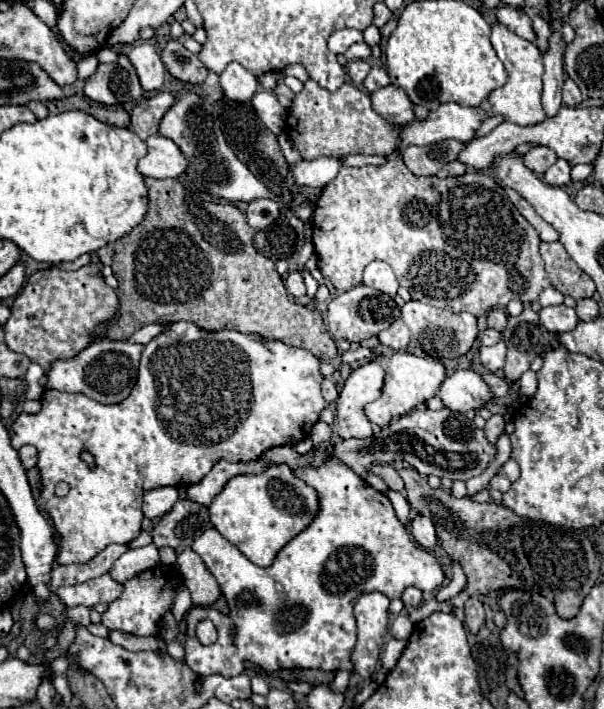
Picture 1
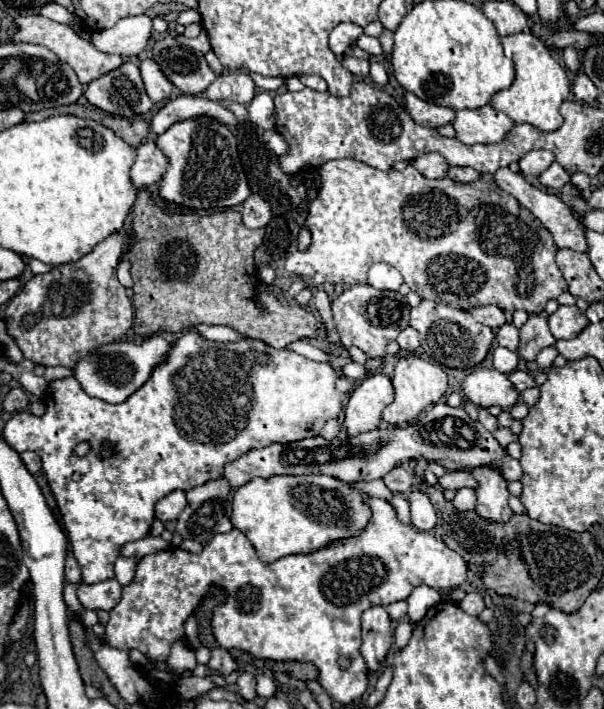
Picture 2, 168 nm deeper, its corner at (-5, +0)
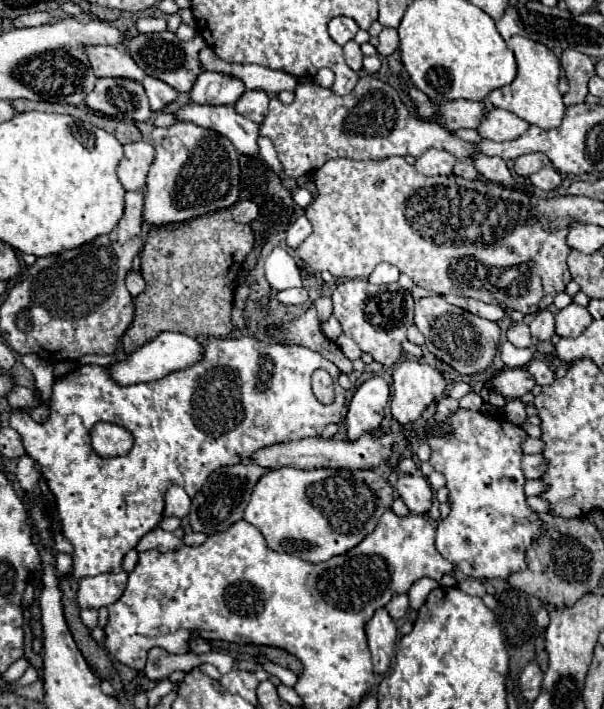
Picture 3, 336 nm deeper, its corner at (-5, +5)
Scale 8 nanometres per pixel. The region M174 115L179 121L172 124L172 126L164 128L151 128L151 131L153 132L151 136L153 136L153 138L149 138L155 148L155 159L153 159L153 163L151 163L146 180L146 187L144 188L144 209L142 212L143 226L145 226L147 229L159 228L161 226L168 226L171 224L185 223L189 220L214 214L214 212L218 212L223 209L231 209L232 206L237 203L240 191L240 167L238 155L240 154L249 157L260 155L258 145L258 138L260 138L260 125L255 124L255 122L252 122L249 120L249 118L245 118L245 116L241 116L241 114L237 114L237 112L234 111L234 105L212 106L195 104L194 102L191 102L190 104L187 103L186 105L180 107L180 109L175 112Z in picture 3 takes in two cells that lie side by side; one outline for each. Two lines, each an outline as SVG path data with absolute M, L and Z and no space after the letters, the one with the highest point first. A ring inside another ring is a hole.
M191 102L180 107L174 115L179 121L192 122L196 126L208 128L224 136L240 155L249 157L260 155L258 145L260 125L237 114L234 105L212 106Z
M178 121L169 127L151 128L151 131L153 138L149 138L155 148L155 159L151 163L144 188L142 217L145 228L185 223L223 209L231 209L237 203L240 191L239 153L229 140L208 128L185 121Z

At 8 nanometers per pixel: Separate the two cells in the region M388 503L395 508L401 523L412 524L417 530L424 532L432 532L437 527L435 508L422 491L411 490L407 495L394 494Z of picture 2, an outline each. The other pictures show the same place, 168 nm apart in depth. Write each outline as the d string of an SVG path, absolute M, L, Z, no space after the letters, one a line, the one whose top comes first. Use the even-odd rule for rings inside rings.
M411 490L406 495L410 505L411 524L419 531L432 532L436 528L437 516L435 508L425 493Z
M394 494L388 503L391 503L393 508L395 508L395 512L397 512L397 517L401 523L411 524L410 505L406 499L406 495Z

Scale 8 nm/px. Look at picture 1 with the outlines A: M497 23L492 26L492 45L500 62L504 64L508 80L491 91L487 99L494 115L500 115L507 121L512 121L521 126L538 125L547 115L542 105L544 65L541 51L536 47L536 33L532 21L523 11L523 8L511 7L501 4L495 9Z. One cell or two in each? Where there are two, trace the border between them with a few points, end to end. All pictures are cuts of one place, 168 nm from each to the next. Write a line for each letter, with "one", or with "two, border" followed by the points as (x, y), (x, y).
A: two, border (497, 22), (516, 33), (534, 43)

